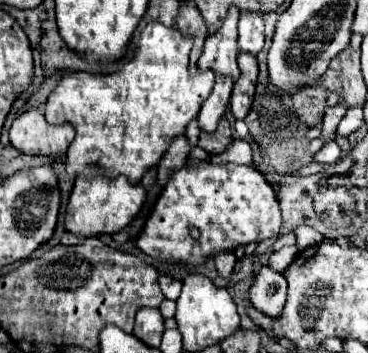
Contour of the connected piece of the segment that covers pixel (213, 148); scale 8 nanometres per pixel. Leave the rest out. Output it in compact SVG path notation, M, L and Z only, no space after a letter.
M221 120L215 134L201 134L199 136L199 146L203 150L207 150L209 154L223 154L231 142L233 142L233 132L231 132L231 126L227 120Z

